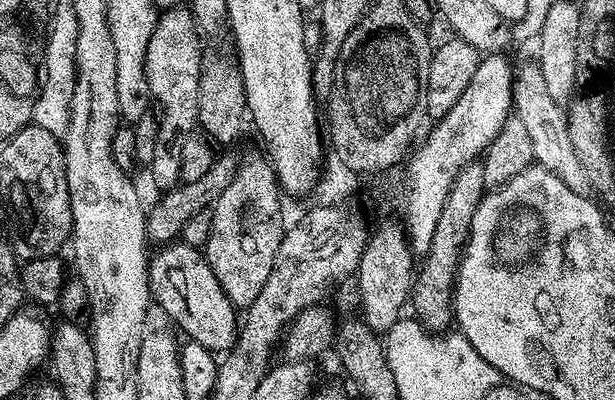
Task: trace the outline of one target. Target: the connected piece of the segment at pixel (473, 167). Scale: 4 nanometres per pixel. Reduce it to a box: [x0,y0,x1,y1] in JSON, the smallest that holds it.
[410,162,485,334]

